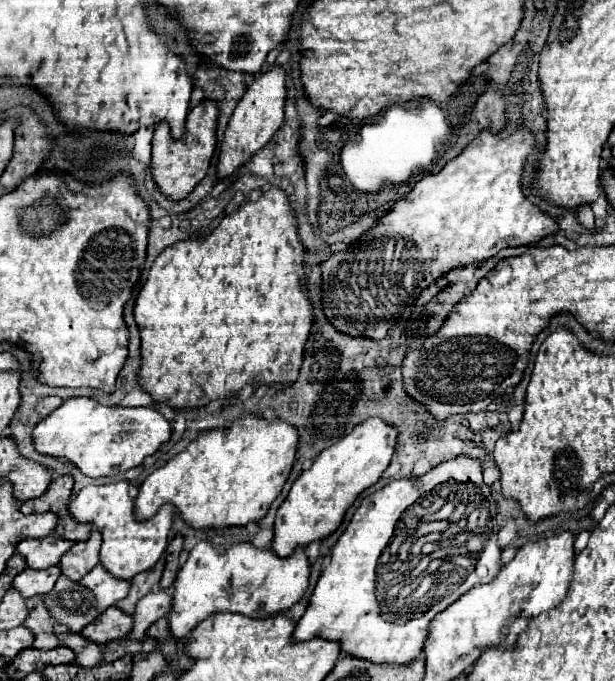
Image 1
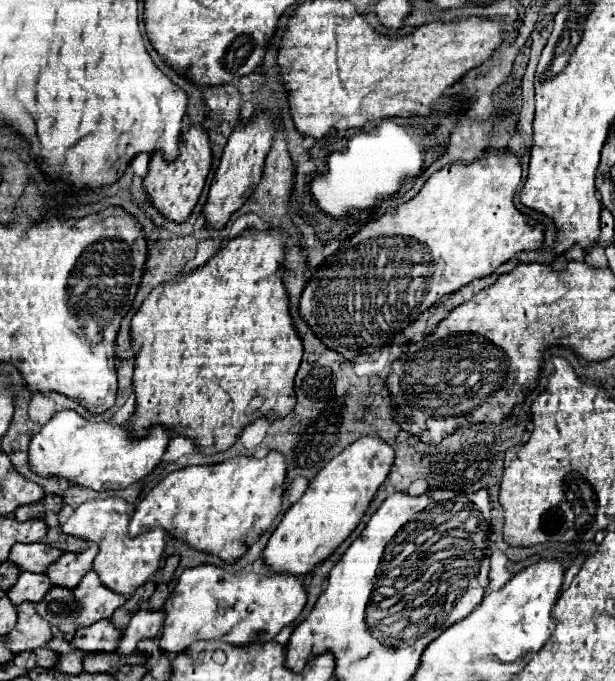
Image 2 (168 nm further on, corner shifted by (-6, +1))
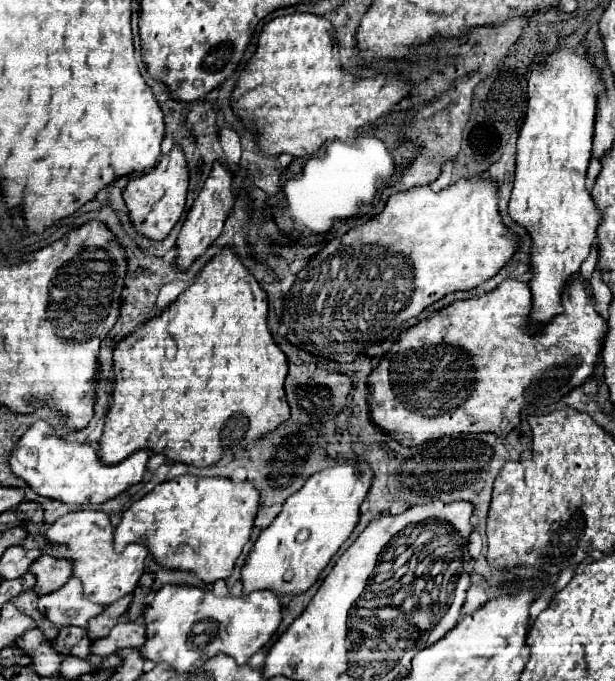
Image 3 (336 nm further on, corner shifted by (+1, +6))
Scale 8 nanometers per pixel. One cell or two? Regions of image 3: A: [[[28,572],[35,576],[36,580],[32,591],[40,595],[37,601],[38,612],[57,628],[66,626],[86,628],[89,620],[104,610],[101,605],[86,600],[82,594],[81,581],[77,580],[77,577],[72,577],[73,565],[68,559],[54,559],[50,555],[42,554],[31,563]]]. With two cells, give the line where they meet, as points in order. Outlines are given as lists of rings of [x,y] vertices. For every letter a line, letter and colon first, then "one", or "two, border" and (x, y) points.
A: two, border (71, 575), (58, 589), (40, 596)

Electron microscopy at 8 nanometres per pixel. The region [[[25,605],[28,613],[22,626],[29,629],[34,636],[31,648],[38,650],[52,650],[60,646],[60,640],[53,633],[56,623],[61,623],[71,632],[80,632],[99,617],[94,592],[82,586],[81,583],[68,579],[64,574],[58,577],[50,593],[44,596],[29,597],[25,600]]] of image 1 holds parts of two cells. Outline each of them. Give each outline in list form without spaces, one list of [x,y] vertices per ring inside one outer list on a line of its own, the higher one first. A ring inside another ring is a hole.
[[[64,574],[58,577],[52,591],[42,596],[42,600],[51,618],[71,632],[82,631],[99,617],[94,592]]]
[[[42,596],[29,597],[25,600],[28,613],[22,626],[34,636],[31,648],[52,650],[60,646],[60,640],[54,635],[53,627],[57,623],[46,610]]]

